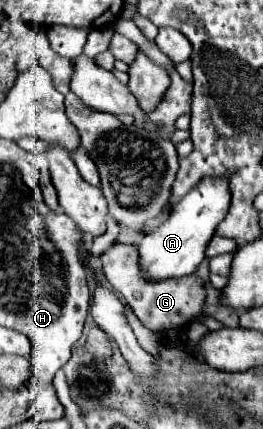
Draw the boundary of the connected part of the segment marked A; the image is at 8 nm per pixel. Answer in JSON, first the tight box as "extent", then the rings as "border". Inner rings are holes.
{"extent":[138,178,230,282],"border":[[[206,178],[190,194],[186,194],[174,208],[172,214],[154,232],[146,234],[138,244],[140,270],[148,282],[160,282],[174,276],[194,274],[198,264],[204,260],[204,248],[214,234],[214,226],[226,216],[230,204],[230,190],[224,178]]]}

